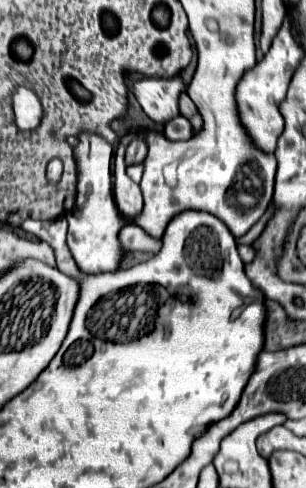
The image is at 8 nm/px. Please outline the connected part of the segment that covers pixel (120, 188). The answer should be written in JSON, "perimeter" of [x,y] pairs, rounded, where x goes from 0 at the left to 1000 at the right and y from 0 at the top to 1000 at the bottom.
{"perimeter":[[[412,275],[399,281],[376,320],[376,346],[369,355],[369,402],[386,428],[412,445],[444,445],[464,436],[471,412],[464,412],[464,391],[458,379],[425,371],[412,363],[412,336],[405,318],[415,295],[431,287]]]}

